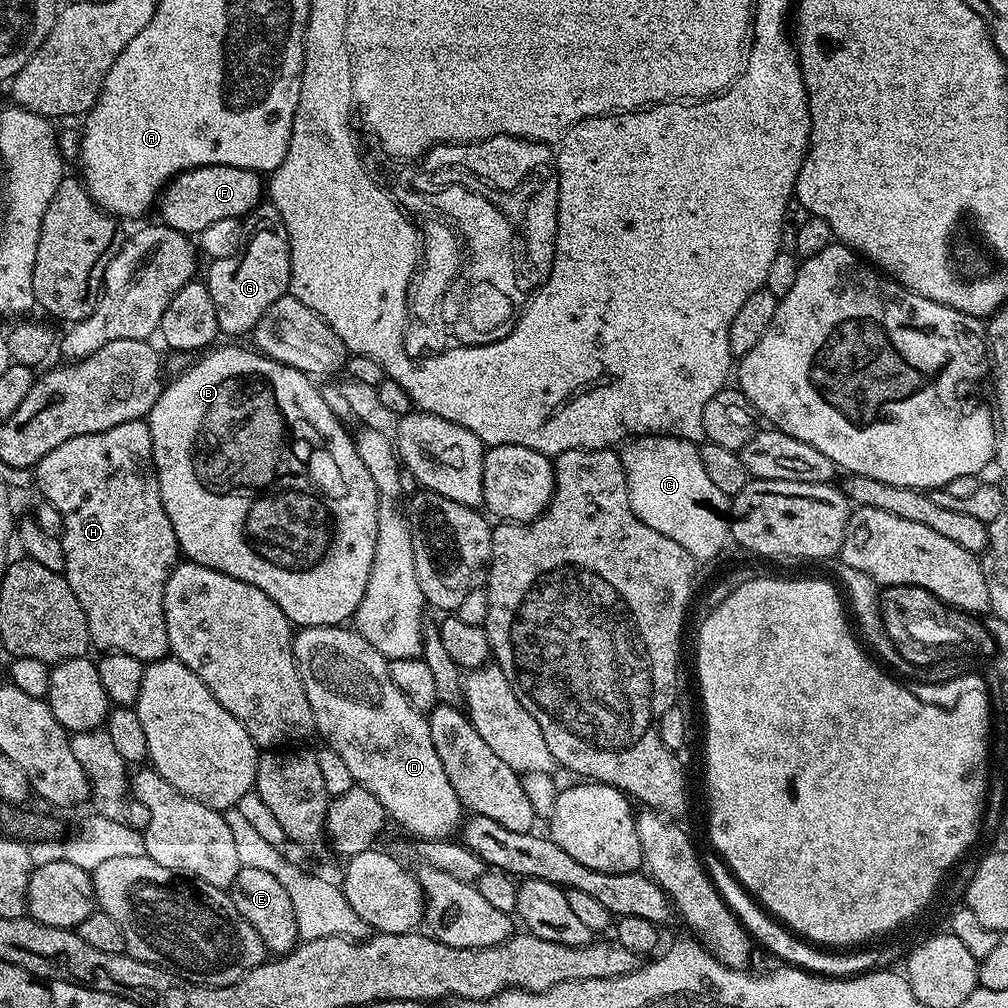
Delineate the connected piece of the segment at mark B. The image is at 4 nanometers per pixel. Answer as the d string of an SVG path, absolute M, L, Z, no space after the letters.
M213 347L199 357L201 360L197 364L195 361L175 378L169 379L158 402L154 402L146 417L152 439L152 464L156 468L162 506L174 526L177 549L183 555L185 552L188 555L185 557L193 564L213 568L222 574L230 574L230 578L258 586L258 590L270 597L293 625L300 628L343 625L355 617L362 594L366 594L366 582L374 562L374 546L378 542L378 490L374 486L374 478L370 470L366 470L366 462L358 458L353 433L348 433L340 425L343 424L341 417L326 406L313 377L291 368L289 364L279 364L268 356L261 356L251 347L220 347Z

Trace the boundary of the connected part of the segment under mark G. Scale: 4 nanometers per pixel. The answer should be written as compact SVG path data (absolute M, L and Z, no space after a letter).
M260 203L243 224L244 245L237 252L214 261L206 277L210 298L214 298L214 310L218 314L218 326L225 337L247 337L255 328L258 318L262 318L262 314L266 314L278 298L289 295L288 283L292 277L286 226L280 221L274 205Z

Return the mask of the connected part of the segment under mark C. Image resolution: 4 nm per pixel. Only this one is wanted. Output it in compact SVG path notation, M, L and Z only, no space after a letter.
M638 436L629 439L619 449L620 461L626 474L626 486L630 494L630 506L634 514L650 530L674 538L682 550L686 550L697 562L712 560L730 540L730 500L710 482L706 470L702 467L700 449L693 441L677 436Z

